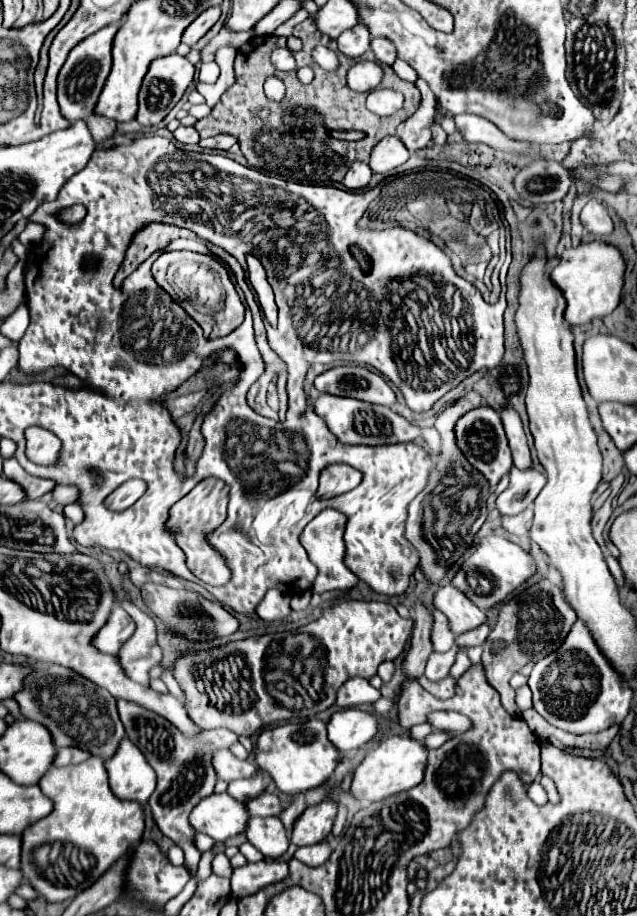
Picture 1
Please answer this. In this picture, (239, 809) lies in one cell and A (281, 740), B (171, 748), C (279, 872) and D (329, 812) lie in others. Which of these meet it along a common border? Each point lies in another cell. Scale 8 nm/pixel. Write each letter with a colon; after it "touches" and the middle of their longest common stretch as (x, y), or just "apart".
A: apart
B: touches (191, 812)
C: apart
D: apart

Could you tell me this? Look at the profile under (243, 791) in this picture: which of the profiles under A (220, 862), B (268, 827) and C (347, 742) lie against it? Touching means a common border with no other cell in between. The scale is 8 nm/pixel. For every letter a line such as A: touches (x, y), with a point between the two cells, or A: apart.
A: apart
B: apart
C: apart

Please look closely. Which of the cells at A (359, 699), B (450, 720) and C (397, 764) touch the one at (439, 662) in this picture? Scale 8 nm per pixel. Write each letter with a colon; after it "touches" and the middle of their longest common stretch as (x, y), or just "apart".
A: apart
B: apart
C: apart

